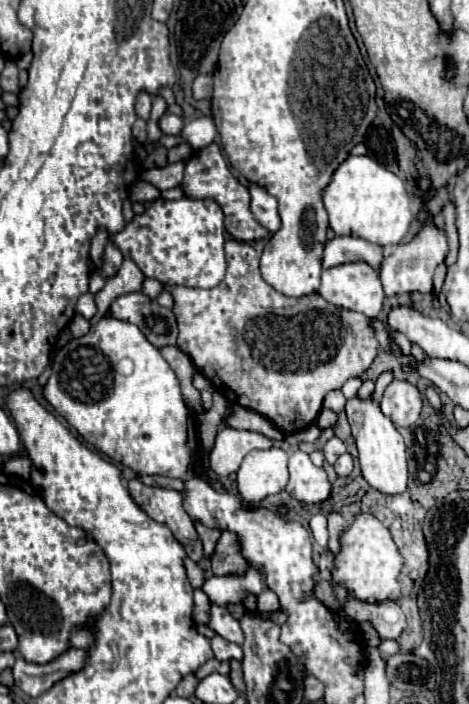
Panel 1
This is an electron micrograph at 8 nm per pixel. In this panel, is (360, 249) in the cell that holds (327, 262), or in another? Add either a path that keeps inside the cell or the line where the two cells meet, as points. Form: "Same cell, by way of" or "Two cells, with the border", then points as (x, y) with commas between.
Same cell, by way of (336, 245)

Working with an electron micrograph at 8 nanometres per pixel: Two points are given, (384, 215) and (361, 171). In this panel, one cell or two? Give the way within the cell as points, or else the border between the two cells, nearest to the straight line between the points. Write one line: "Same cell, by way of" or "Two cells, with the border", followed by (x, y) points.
Same cell, by way of (381, 191)

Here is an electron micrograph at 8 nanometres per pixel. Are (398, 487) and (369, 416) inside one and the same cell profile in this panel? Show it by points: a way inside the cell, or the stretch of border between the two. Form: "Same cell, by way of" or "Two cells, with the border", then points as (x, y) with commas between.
Same cell, by way of (379, 433)

